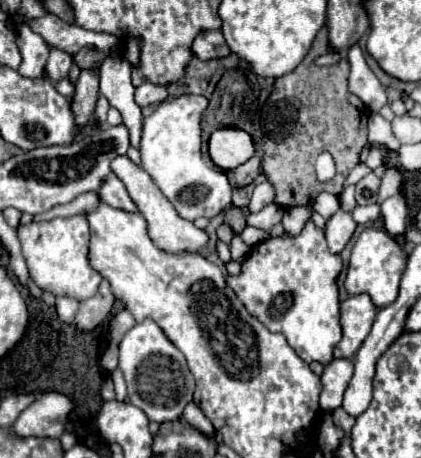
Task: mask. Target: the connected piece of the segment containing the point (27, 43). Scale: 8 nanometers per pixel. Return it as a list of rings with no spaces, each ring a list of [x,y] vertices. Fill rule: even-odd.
[[[19,25],[17,45],[23,55],[23,63],[19,67],[19,73],[29,79],[43,77],[43,67],[45,67],[47,53],[49,53],[49,45],[45,43],[45,39],[41,35],[33,33],[27,25]]]

